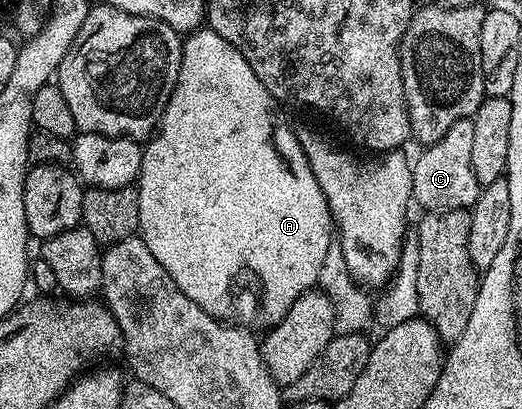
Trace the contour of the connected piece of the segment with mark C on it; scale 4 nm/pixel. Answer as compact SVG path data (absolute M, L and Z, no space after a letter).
M469 118L454 122L438 142L427 145L411 165L412 200L428 212L449 212L459 208L468 210L480 196L481 184L474 178L470 166L470 149L474 143L474 122Z

